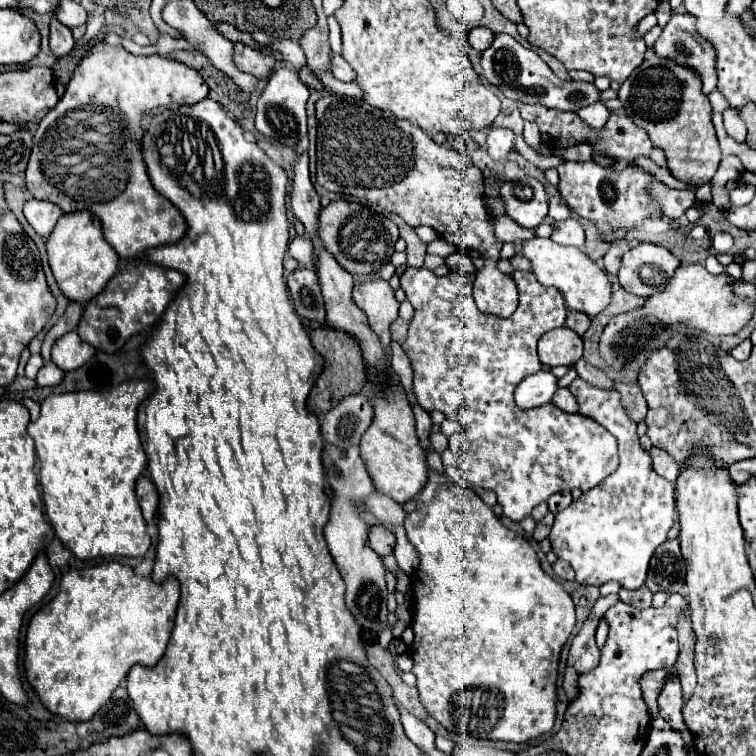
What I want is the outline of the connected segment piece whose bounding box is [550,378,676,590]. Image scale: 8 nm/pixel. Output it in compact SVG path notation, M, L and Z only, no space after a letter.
M576 378L570 384L570 392L576 396L580 404L580 414L586 414L594 418L598 424L602 424L610 434L614 434L620 442L620 466L614 474L608 476L608 504L600 506L598 498L592 494L582 494L582 498L574 500L566 510L556 514L552 532L550 532L550 544L552 552L560 558L566 560L574 572L576 580L586 586L602 586L604 582L616 580L622 588L636 590L644 584L646 572L650 558L654 556L656 548L666 540L666 532L674 526L676 522L676 498L674 498L674 484L666 482L666 478L658 476L652 468L650 454L640 448L638 434L636 434L636 424L628 418L626 410L620 404L620 394L618 392L606 392L596 386L586 384L582 378Z

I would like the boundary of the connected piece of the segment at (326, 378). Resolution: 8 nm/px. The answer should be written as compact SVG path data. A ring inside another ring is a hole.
M320 326L320 328L310 332L310 340L312 340L314 350L324 358L324 372L318 378L316 386L312 388L312 402L308 398L306 406L312 414L324 416L326 412L330 412L346 396L362 392L362 388L366 384L366 368L364 368L360 348L356 346L356 342L346 332L334 332L326 326Z

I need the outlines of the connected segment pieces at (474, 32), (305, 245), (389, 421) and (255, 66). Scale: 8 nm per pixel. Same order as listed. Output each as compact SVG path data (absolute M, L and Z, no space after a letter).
M484 26L470 28L468 40L470 40L472 48L476 48L478 52L482 52L482 50L486 50L486 46L490 46L490 42L494 40L494 32L492 32L490 28L484 28Z
M296 236L296 238L290 242L288 252L300 262L300 266L314 266L314 254L312 254L310 240L306 240L306 238L302 238L302 236Z
M390 386L390 390L382 390L374 398L374 420L360 440L360 456L374 482L374 488L380 494L390 496L394 502L404 504L424 488L428 480L428 468L424 450L420 448L414 432L412 408L406 400L402 386L396 386L396 390L398 394L394 394L394 386Z
M236 42L236 46L234 46L234 64L244 72L250 72L250 74L256 74L262 78L268 78L276 66L272 56L264 56L262 52L252 50L250 46L246 46L242 42Z

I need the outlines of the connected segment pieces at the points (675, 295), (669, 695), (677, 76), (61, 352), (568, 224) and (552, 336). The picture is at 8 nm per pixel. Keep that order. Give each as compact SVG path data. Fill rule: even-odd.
M702 264L680 266L662 292L646 298L646 302L640 308L610 318L602 332L598 354L608 364L608 368L620 370L630 360L634 360L634 356L640 350L644 350L644 344L652 342L658 334L662 334L674 324L698 328L710 336L726 336L742 330L752 312L754 304L738 300L724 274L714 276Z
M672 674L666 678L664 688L658 696L658 710L660 716L674 728L680 730L685 742L685 750L689 752L689 745L693 740L693 734L684 726L684 718L682 718L682 686L680 686L680 678L678 674Z
M648 50L644 62L620 86L618 100L622 102L626 116L636 126L644 128L652 144L666 154L674 178L696 186L712 180L720 164L720 150L712 124L712 106L702 92L702 80L696 70L674 62L672 58L660 58L656 52Z
M76 330L58 338L52 348L52 362L62 372L72 372L72 370L84 366L92 356L94 356L94 348L90 344L82 342L78 338Z
M574 218L552 222L550 238L562 246L582 246L584 244L584 228Z
M568 326L546 332L538 342L538 356L544 366L574 366L582 358L582 338Z

